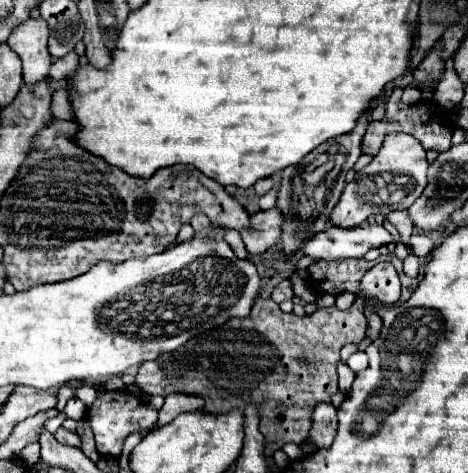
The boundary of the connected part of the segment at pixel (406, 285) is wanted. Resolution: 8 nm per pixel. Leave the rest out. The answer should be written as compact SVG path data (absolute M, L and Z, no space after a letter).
M403 261L397 263L397 273L399 273L401 281L403 281L403 301L405 301L405 299L415 291L415 287L417 287L417 279L411 279L411 277L407 277L407 275L403 273Z

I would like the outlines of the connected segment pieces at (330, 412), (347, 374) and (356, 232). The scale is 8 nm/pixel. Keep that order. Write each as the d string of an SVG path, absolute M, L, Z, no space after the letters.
M319 403L313 411L313 427L309 439L317 447L329 447L337 433L337 409L331 403Z
M339 361L339 369L337 371L339 371L339 389L341 389L341 393L347 393L351 389L355 373L345 363L341 363L341 361Z
M329 225L325 231L311 235L303 241L301 251L319 261L319 259L347 259L347 257L363 257L369 247L393 243L395 239L383 225L361 225L361 227L333 227Z

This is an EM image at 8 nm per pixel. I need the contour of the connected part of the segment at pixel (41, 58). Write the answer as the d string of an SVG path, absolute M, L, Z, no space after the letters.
M39 17L21 23L7 41L7 45L23 61L23 81L27 85L39 83L41 79L49 77L53 57L47 51L47 37L49 37L47 23Z

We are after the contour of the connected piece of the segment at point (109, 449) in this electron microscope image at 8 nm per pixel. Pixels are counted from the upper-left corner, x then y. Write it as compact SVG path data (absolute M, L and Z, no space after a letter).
M107 391L107 393L99 393L95 403L89 407L87 411L89 423L93 427L95 433L95 443L97 443L97 451L101 455L109 455L109 457L119 457L122 454L123 441L129 433L137 431L139 427L151 429L157 421L157 411L145 407L143 401L139 401L135 395L131 393L119 393L119 391Z

